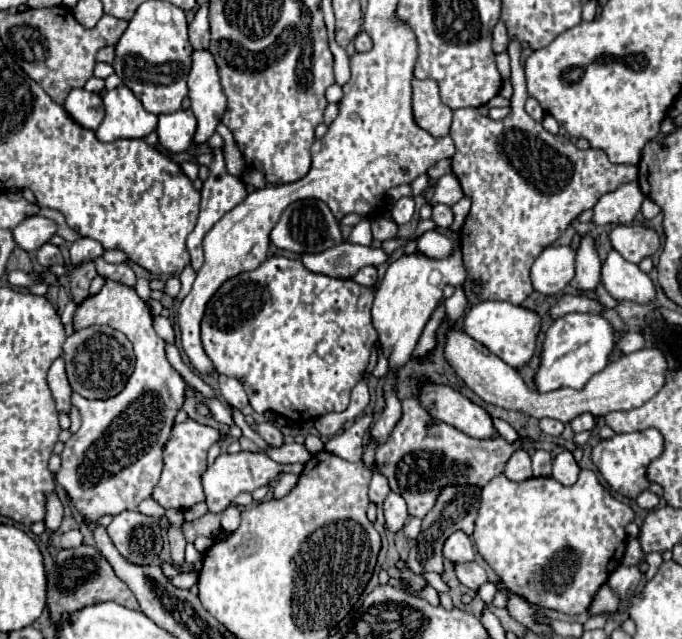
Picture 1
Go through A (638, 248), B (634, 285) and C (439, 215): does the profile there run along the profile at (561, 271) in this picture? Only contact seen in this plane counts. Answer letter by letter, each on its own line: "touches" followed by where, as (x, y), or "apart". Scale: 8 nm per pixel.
A: apart
B: apart
C: apart

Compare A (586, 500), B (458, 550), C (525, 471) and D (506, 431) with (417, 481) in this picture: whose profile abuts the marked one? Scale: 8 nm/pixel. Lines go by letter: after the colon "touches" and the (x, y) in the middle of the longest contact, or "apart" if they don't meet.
A: touches (491, 479)
B: apart
C: touches (510, 457)
D: touches (506, 439)

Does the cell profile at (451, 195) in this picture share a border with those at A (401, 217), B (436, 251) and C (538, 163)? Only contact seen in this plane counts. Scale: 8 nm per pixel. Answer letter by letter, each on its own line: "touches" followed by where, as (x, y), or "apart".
A: apart
B: apart
C: touches (459, 181)

